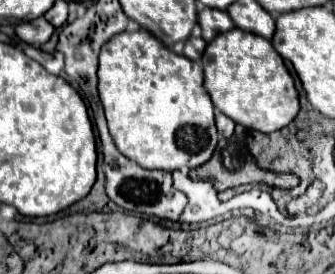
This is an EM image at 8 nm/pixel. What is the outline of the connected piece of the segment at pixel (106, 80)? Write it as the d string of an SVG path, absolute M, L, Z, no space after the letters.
M147 29L119 33L99 55L99 97L117 149L145 169L195 169L217 147L215 109L203 87L203 69L173 53Z

